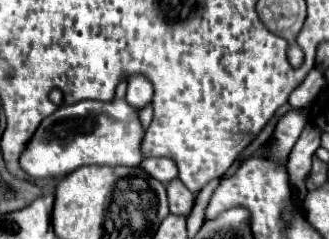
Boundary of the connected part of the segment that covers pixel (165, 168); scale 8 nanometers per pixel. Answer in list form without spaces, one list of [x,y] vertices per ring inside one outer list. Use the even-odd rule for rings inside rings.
[[[143,159],[143,163],[139,163],[139,167],[143,167],[151,177],[155,179],[161,179],[161,183],[169,183],[171,179],[177,177],[177,171],[175,171],[175,163],[171,159]]]

